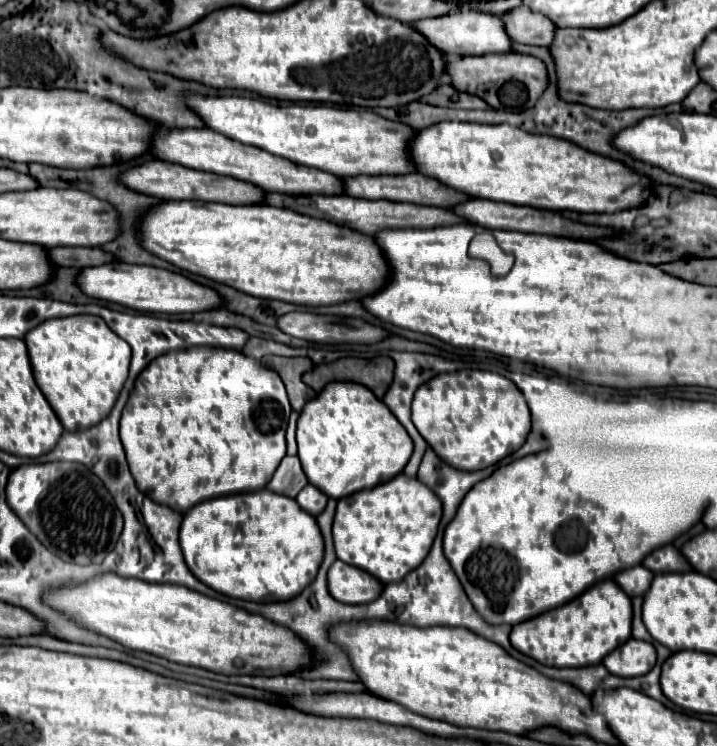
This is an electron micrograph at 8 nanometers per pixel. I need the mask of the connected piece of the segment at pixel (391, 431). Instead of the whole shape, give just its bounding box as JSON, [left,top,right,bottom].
[297,382,413,500]

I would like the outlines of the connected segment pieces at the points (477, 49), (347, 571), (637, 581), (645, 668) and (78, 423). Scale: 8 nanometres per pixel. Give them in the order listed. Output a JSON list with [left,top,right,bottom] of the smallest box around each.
[[417,10,513,59],[327,560,383,604],[615,566,655,598],[603,638,655,678],[25,316,131,430]]

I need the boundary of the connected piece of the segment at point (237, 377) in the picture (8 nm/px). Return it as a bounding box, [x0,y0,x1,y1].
[121,346,291,514]

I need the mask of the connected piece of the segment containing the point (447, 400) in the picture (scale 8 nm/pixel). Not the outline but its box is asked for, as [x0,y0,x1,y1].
[413,370,529,470]

